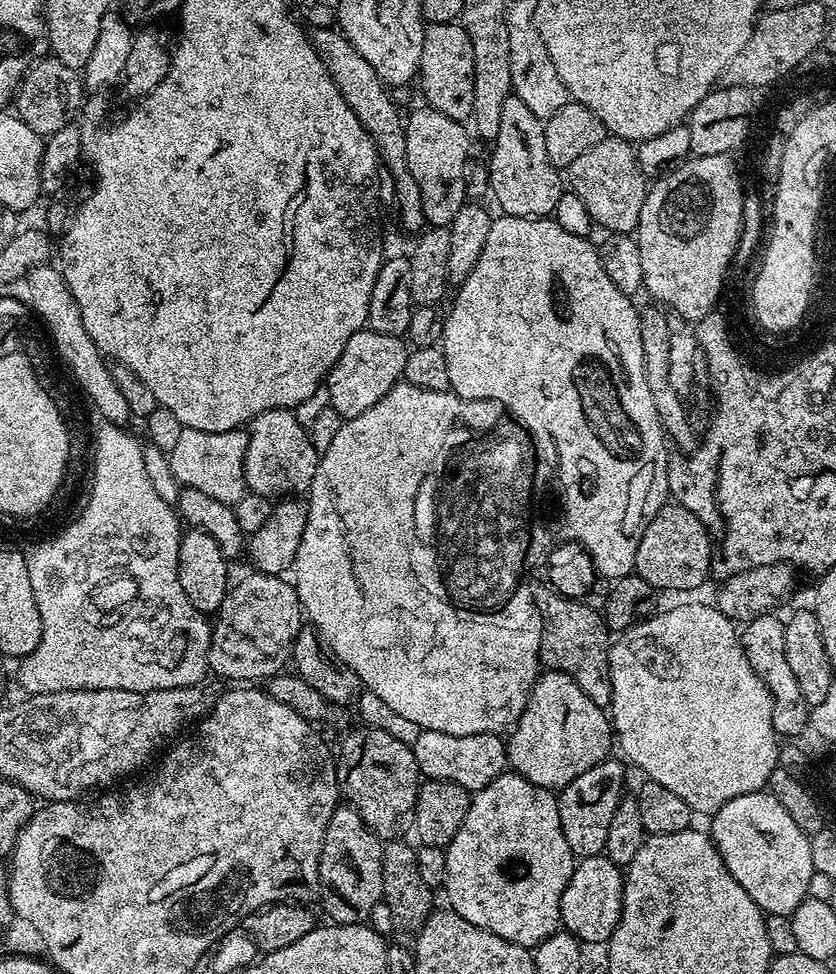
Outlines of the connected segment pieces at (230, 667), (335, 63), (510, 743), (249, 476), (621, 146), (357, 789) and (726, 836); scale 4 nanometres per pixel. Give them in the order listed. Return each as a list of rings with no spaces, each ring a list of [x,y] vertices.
[[[255,570],[249,573],[249,576],[242,577],[237,584],[235,581],[224,595],[224,601],[214,620],[212,644],[208,647],[209,669],[228,682],[260,682],[285,671],[296,636],[302,627],[302,609],[295,587],[289,581],[287,584],[283,575],[268,576],[265,572]]]
[[[335,27],[312,28],[310,39],[318,58],[326,66],[334,86],[346,98],[350,110],[362,122],[362,126],[370,134],[370,138],[376,147],[377,157],[382,165],[383,171],[390,175],[390,182],[396,188],[395,207],[400,208],[400,224],[406,231],[416,234],[425,227],[426,221],[422,210],[422,193],[418,190],[418,182],[414,182],[414,174],[410,174],[410,166],[406,162],[406,134],[404,133],[405,121],[400,120],[400,112],[396,109],[394,101],[388,97],[389,89],[383,80],[378,78],[374,66],[354,50],[354,46],[344,37],[343,32]]]
[[[548,670],[537,675],[524,712],[507,737],[506,747],[511,771],[534,782],[534,786],[559,790],[574,782],[578,774],[586,774],[590,766],[609,759],[614,733],[609,713],[594,706],[574,678]]]
[[[287,408],[266,410],[254,417],[247,433],[244,483],[249,493],[284,498],[311,489],[316,468],[320,465],[320,453],[314,450],[309,429],[296,421],[295,411]]]
[[[605,135],[598,146],[590,146],[586,154],[578,154],[566,172],[572,175],[571,191],[576,192],[586,210],[590,210],[593,225],[600,227],[601,224],[605,228],[603,231],[608,234],[635,233],[650,184],[636,161],[636,148],[629,141],[621,136]]]
[[[360,726],[357,732],[349,731],[343,737],[338,748],[338,759],[336,760],[336,782],[340,785],[341,797],[351,807],[355,808],[357,814],[367,828],[382,842],[399,840],[405,835],[404,831],[413,827],[416,819],[416,799],[420,793],[422,777],[418,770],[418,762],[412,753],[412,746],[406,742],[400,742],[385,730]]]
[[[761,790],[742,794],[730,802],[726,802],[711,817],[712,828],[710,835],[712,841],[716,843],[716,849],[724,859],[726,870],[750,894],[750,898],[760,907],[761,912],[776,916],[791,917],[792,912],[808,896],[810,878],[814,871],[812,866],[812,842],[810,837],[802,830],[798,830],[798,825],[794,823],[794,818],[786,814],[786,809],[782,807],[782,802],[774,798],[771,792]]]

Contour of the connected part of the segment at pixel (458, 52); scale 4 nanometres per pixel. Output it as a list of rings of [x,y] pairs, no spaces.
[[[428,24],[420,59],[418,85],[424,91],[427,107],[446,114],[451,120],[467,121],[474,106],[474,50],[463,24]]]

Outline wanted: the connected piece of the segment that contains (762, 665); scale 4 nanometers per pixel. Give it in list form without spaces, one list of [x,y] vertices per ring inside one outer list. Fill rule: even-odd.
[[[748,622],[743,625],[740,645],[744,647],[746,658],[758,674],[761,682],[767,686],[772,695],[772,721],[777,737],[799,737],[809,723],[810,705],[802,698],[802,690],[798,690],[798,681],[786,662],[784,653],[784,625],[764,624],[768,622]]]

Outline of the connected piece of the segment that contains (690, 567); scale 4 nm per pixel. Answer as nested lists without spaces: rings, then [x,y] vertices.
[[[665,502],[658,510],[658,514],[650,517],[644,526],[644,533],[638,542],[638,554],[636,555],[635,575],[640,576],[646,582],[650,582],[653,590],[660,588],[673,588],[676,592],[688,592],[691,588],[700,588],[704,579],[709,579],[712,570],[712,559],[714,557],[714,541],[706,526],[690,514],[680,504]]]

